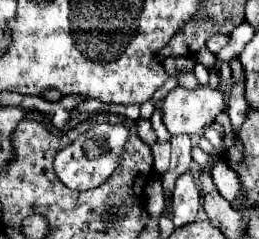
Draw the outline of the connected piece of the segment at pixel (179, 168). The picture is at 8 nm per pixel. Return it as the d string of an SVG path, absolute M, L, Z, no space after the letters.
M174 135L172 137L172 161L170 161L170 167L162 179L162 185L166 191L172 191L174 189L174 181L184 175L188 169L190 169L190 163L192 163L192 157L190 157L190 135Z

